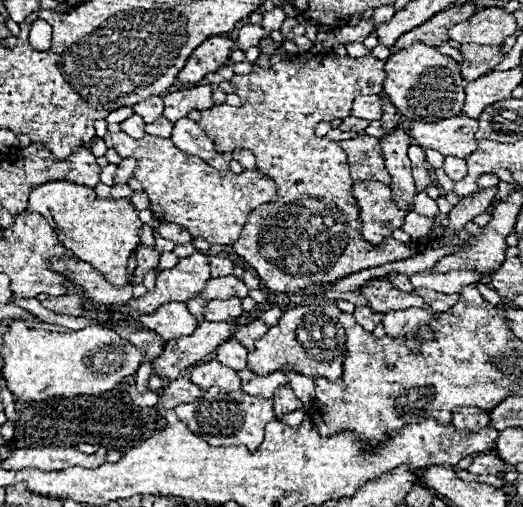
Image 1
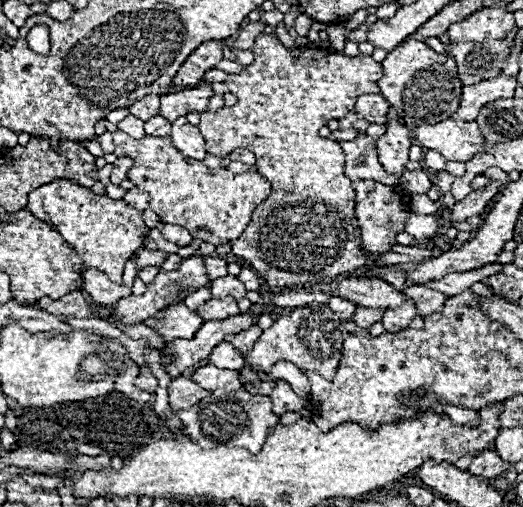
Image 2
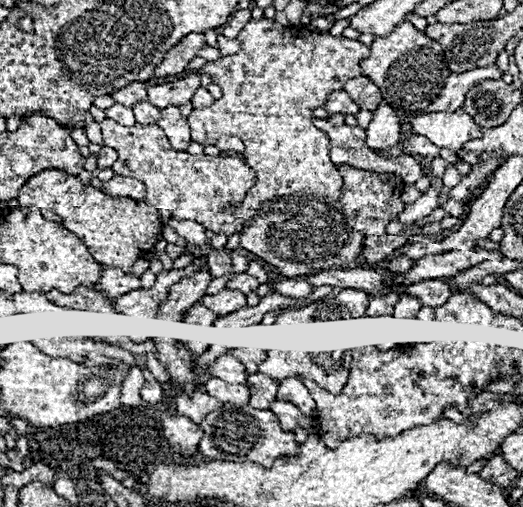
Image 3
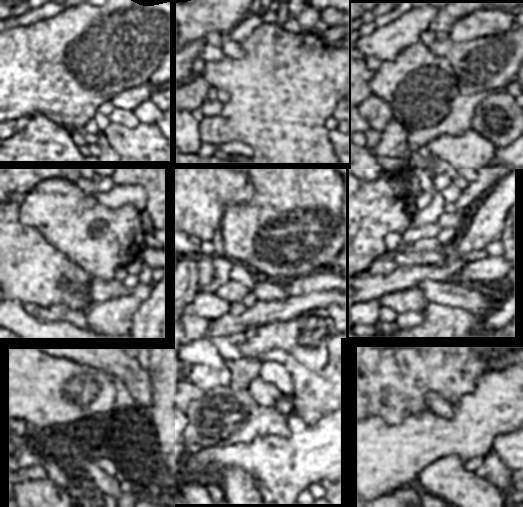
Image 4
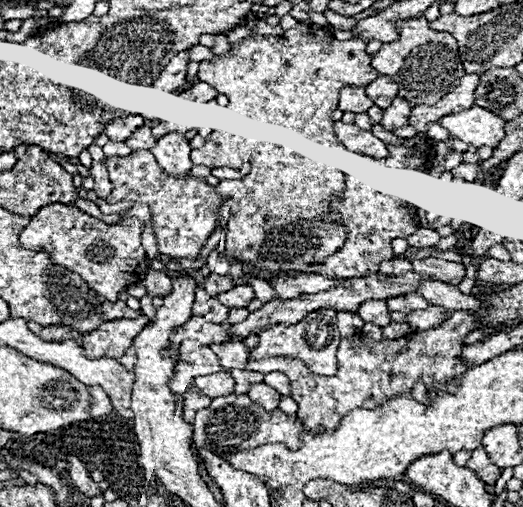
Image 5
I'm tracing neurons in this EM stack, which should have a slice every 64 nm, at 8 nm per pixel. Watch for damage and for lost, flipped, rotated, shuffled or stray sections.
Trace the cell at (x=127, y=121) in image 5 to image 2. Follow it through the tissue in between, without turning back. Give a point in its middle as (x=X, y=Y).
(x=144, y=110)

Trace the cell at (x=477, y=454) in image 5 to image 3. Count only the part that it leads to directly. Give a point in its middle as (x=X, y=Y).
(x=497, y=471)

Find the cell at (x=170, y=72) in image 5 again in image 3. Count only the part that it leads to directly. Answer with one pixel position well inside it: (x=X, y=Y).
(x=188, y=48)

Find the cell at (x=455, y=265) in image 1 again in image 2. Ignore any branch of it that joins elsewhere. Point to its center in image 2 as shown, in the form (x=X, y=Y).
(x=484, y=248)

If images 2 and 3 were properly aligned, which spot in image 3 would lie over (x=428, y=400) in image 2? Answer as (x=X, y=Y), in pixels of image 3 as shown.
(x=438, y=411)

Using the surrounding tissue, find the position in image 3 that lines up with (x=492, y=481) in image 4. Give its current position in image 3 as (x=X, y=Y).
(x=494, y=480)

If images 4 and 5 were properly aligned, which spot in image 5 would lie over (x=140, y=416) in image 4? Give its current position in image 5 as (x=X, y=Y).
(x=125, y=424)

